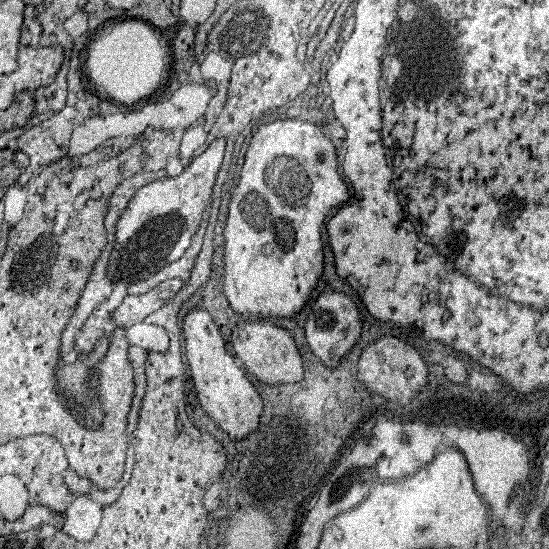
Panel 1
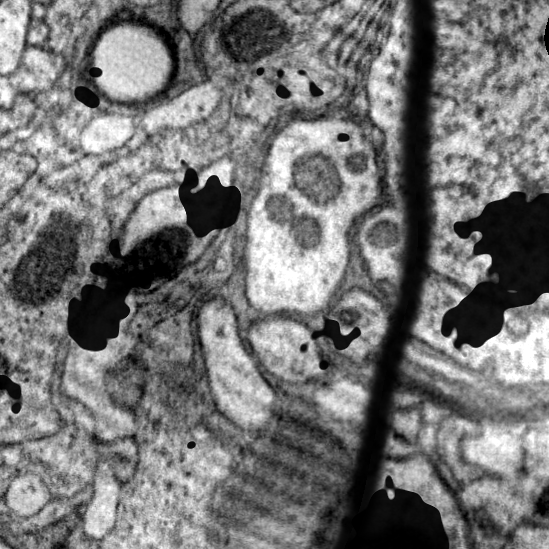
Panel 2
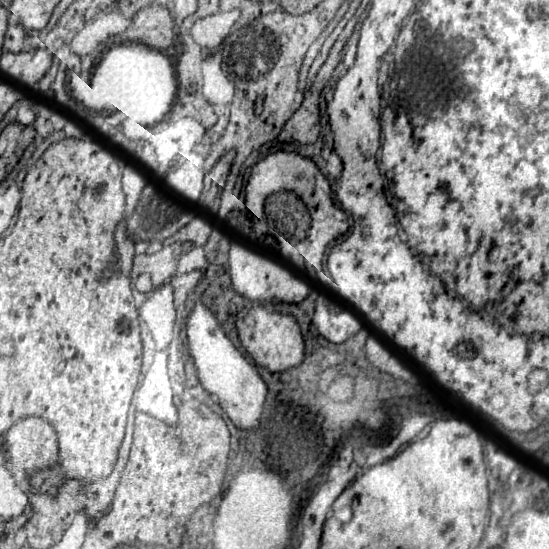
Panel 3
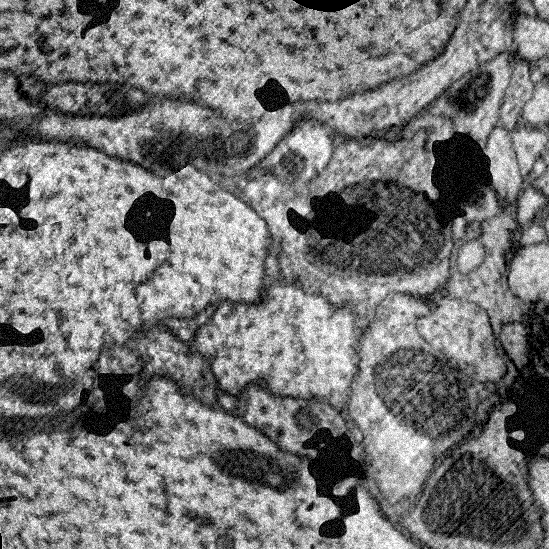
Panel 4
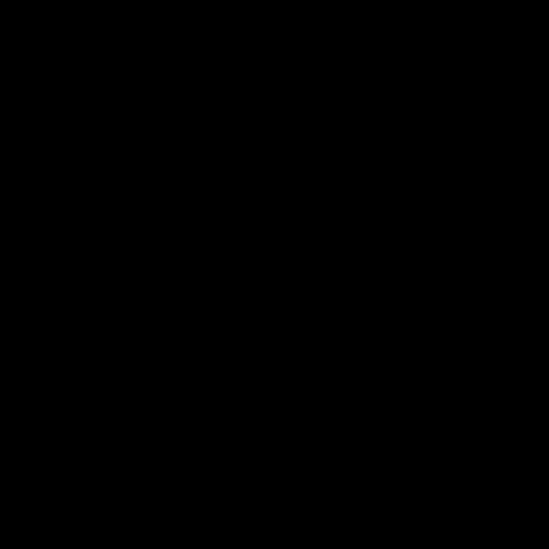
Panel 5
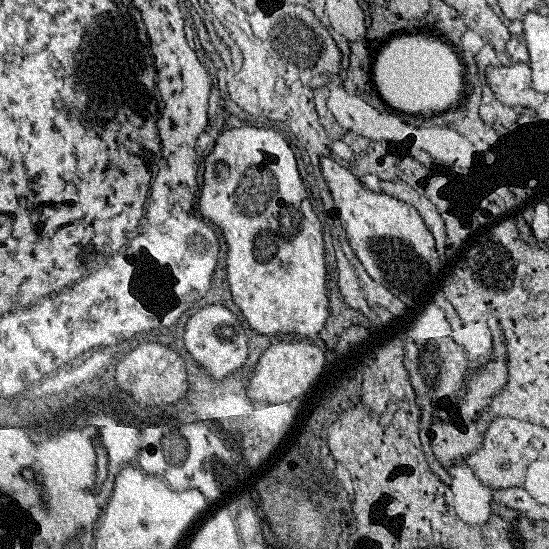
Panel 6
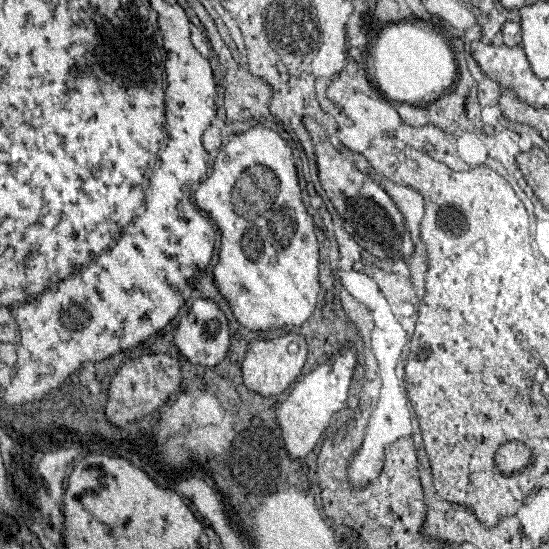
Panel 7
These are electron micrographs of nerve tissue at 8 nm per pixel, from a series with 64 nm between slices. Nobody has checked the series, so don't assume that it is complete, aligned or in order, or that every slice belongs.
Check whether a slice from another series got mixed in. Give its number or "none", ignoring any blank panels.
4

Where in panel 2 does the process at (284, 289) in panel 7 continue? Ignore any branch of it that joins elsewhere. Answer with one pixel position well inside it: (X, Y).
(320, 176)

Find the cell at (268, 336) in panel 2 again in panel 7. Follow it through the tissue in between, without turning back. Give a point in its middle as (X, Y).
(273, 365)

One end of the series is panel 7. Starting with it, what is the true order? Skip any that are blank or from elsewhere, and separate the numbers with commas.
7, 3, 1, 6, 2

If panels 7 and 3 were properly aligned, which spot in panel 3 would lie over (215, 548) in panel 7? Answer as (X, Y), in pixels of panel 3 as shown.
(335, 522)

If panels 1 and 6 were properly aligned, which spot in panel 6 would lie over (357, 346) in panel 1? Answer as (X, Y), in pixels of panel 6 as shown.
(185, 360)

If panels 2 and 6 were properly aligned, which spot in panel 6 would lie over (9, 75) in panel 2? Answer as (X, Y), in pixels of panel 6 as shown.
(547, 93)

